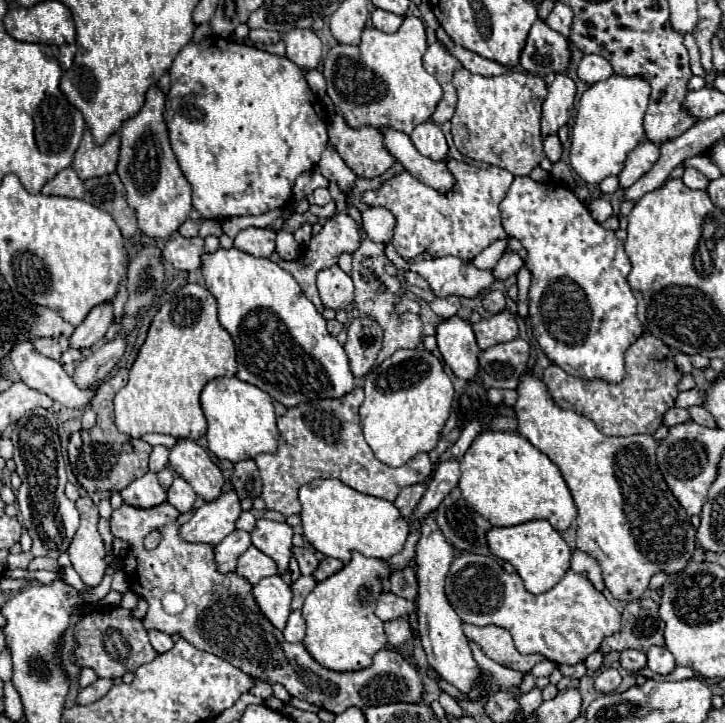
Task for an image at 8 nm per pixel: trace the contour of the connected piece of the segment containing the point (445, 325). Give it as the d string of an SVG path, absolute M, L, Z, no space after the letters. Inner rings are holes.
M451 316L447 320L441 320L435 338L439 352L445 364L453 370L453 374L457 378L471 380L477 372L479 354L479 346L471 324L459 316Z

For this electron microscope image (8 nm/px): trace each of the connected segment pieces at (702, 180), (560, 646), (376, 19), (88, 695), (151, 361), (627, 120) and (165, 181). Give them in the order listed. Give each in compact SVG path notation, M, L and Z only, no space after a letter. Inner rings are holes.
M685 168L685 174L683 174L681 180L683 180L685 186L689 186L693 190L705 190L707 184L709 184L709 180L695 168Z
M459 554L447 574L445 594L463 622L475 626L503 626L511 632L515 648L521 654L543 654L555 664L577 664L595 652L605 636L619 632L621 614L609 600L587 580L573 570L551 590L531 594L525 590L519 574L507 574L495 558L477 554Z
M377 8L377 10L373 10L371 22L373 22L373 26L375 26L377 30L381 30L381 32L389 32L389 34L391 34L391 32L397 32L397 28L399 28L401 22L403 22L403 18Z
M99 678L95 684L91 684L91 686L87 686L87 688L83 688L83 690L79 692L77 704L91 704L91 702L103 698L103 696L109 692L111 686L113 686L113 680Z
M189 282L179 288L171 296L171 300L167 300L153 316L147 338L129 370L129 382L115 396L115 424L123 434L129 434L131 438L139 438L145 432L159 432L171 434L175 438L183 436L197 440L207 430L205 416L199 404L199 394L203 386L219 376L235 376L235 372L235 344L229 332L217 320L215 296L205 286Z
M613 74L603 82L591 84L581 100L571 136L569 160L571 168L589 184L599 184L611 174L619 174L625 166L629 152L633 152L645 138L643 118L649 104L651 86L641 76Z
M151 86L139 114L127 120L119 130L121 156L117 174L127 190L127 202L137 214L139 230L151 238L169 238L187 220L191 210L191 186L185 180L171 150L163 112L165 94L159 86Z

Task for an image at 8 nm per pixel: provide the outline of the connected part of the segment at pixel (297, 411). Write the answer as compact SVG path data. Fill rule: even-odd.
M355 388L343 398L301 402L293 408L287 408L285 416L277 418L277 428L281 434L277 452L273 456L267 454L255 456L263 480L261 498L267 510L277 510L283 516L299 514L301 506L297 500L297 490L299 486L315 478L339 478L357 492L385 498L391 502L397 498L401 488L425 482L425 478L433 470L433 464L427 454L417 454L401 468L391 468L375 460L359 426L357 410L361 402L363 402L363 390Z

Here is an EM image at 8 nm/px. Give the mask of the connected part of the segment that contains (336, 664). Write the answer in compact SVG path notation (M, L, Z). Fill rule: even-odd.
M353 552L347 566L335 572L331 578L317 582L317 588L305 598L303 618L307 622L307 636L303 640L309 654L329 670L361 670L371 664L371 658L385 648L387 636L383 622L375 616L379 594L383 592L385 578L391 578L393 570L387 560L367 558Z

